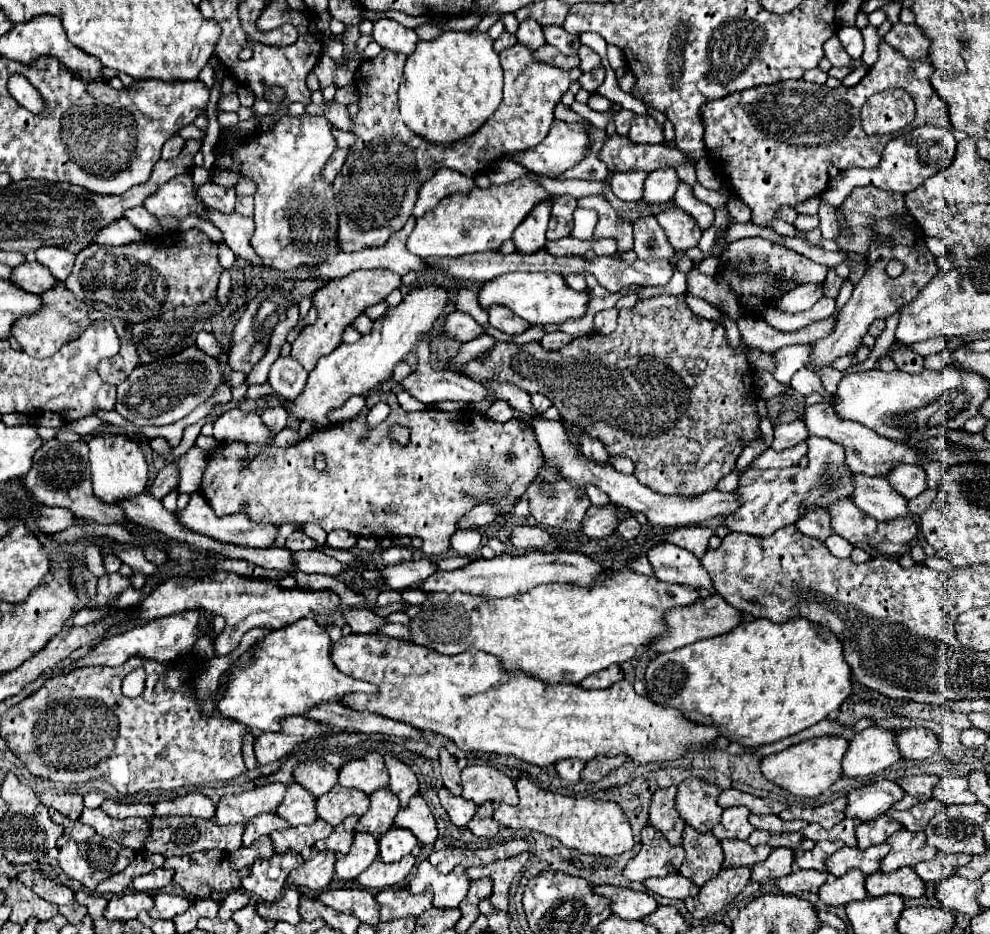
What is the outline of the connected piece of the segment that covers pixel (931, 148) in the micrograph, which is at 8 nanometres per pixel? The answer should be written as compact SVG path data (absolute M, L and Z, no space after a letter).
M935 126L913 128L913 130L909 130L897 138L891 138L887 142L879 166L875 166L871 170L863 170L863 168L853 170L853 184L855 186L873 184L881 190L907 194L907 192L919 188L927 178L935 176L939 170L947 168L953 162L955 146L957 146L957 140L953 138L951 130L941 130Z

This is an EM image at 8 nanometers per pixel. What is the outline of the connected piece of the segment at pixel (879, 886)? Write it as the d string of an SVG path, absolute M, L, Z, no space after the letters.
M901 868L893 874L875 872L865 878L865 888L869 896L899 894L903 898L919 898L925 892L923 880L913 872L913 868Z

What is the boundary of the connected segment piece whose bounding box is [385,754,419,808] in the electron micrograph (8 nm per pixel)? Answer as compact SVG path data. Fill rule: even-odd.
M385 756L385 764L389 770L389 790L399 798L401 808L409 806L411 796L415 796L419 792L419 782L417 776L413 774L413 770L409 766L405 766L401 760L397 760L395 756Z

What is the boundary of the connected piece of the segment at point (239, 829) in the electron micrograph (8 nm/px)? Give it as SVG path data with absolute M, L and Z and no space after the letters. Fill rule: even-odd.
M181 816L181 818L151 818L147 820L149 824L165 824L163 828L151 828L149 836L143 844L145 852L157 852L163 854L165 858L169 856L185 856L185 854L193 854L193 852L201 852L201 850L239 850L241 848L241 836L245 826L239 824L231 824L231 826L219 826L217 822L211 820L203 820L203 818L191 818L191 816Z

